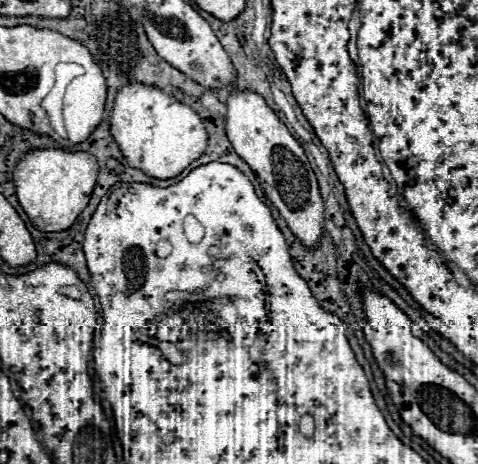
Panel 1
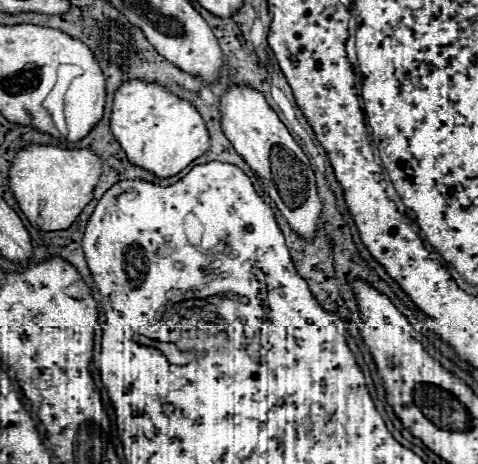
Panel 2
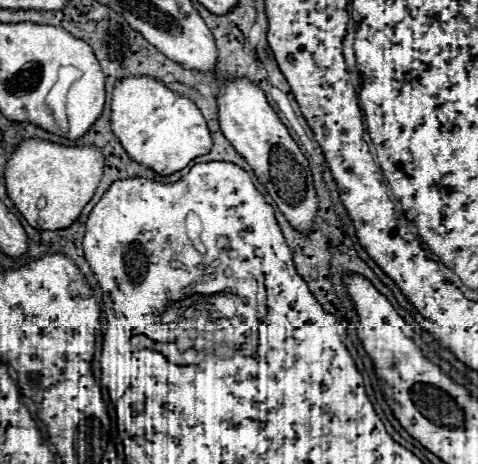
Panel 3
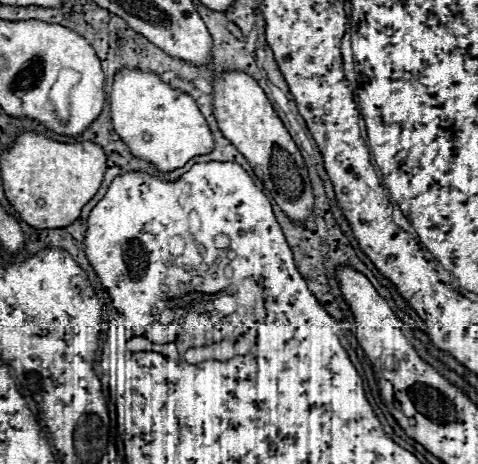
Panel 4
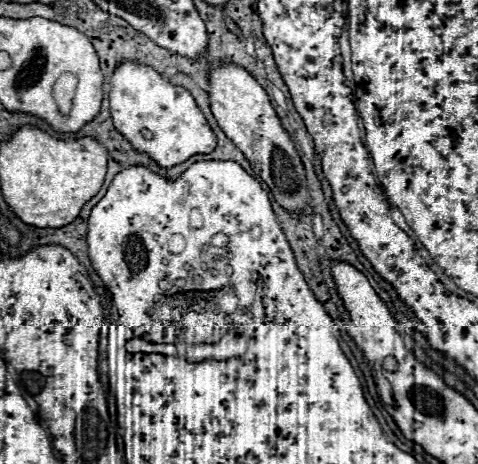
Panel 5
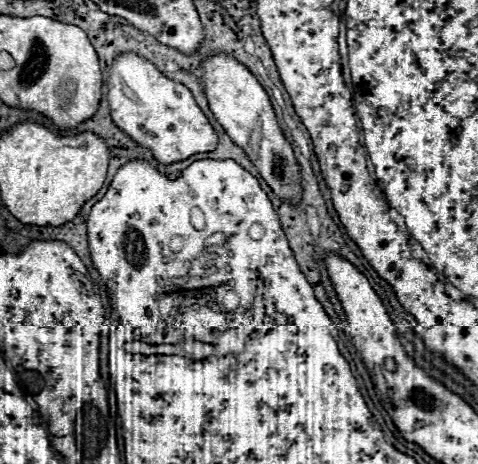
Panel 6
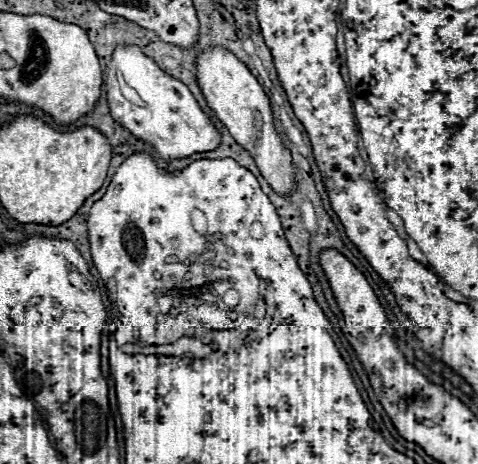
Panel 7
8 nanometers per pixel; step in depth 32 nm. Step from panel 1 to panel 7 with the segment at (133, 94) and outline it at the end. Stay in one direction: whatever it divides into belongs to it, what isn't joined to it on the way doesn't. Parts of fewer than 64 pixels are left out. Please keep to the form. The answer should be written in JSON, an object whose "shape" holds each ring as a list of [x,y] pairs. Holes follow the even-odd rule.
{"shape":[[[136,46],[118,48],[112,54],[106,74],[108,74],[108,78],[106,78],[108,104],[110,104],[112,118],[120,126],[124,126],[136,140],[152,146],[154,152],[162,160],[168,162],[168,160],[188,158],[196,152],[210,152],[210,150],[218,148],[220,134],[218,134],[216,126],[210,122],[210,118],[202,112],[202,108],[194,100],[192,92],[180,80],[174,80],[172,76],[164,74],[154,64],[154,60],[150,60],[148,56],[144,56],[140,52],[140,48],[136,48]],[[118,72],[122,74],[124,82],[138,92],[138,96],[146,102],[146,106],[136,106],[122,96],[120,84],[118,84]]]}

